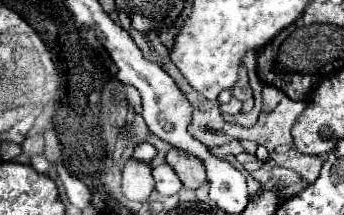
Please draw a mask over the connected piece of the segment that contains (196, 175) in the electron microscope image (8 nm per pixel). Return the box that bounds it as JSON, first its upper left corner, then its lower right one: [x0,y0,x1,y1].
[166,149,206,189]

